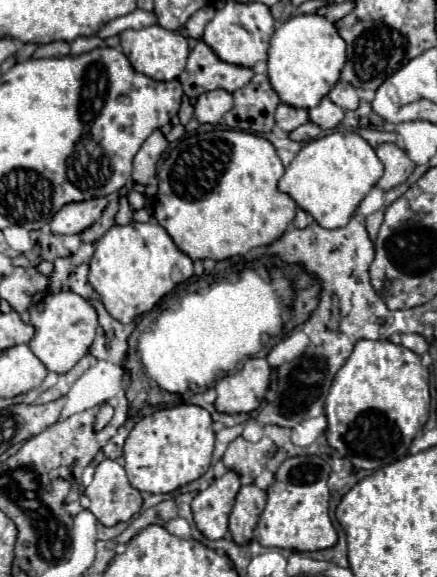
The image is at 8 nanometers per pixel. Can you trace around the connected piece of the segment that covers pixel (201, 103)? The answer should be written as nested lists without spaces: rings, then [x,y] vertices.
[[[212,90],[208,94],[200,94],[196,108],[194,108],[194,116],[198,118],[198,122],[202,124],[218,124],[222,120],[222,116],[234,106],[232,94],[226,90]]]

